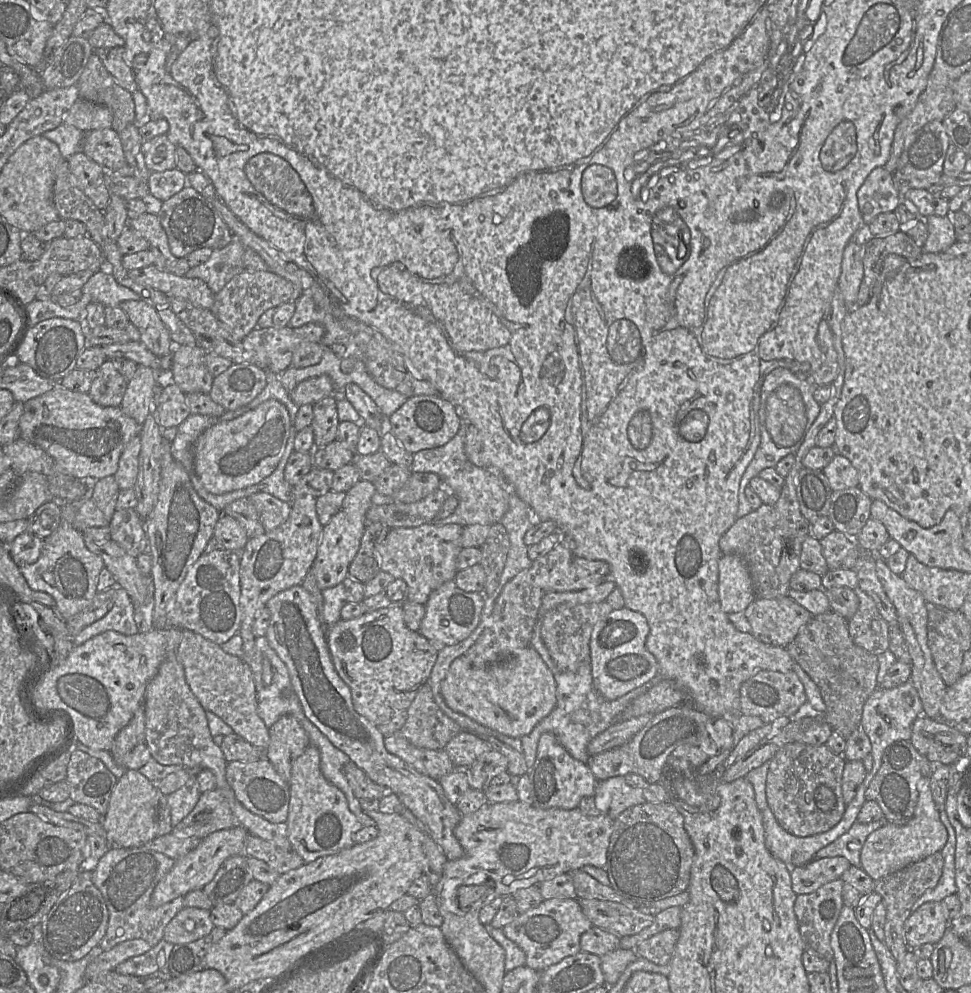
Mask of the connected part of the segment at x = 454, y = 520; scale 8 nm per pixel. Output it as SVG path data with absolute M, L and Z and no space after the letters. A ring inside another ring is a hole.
M460 414L460 425L457 433L446 444L417 451L413 454L410 466L412 473L434 473L438 475L443 486L451 491L459 501L456 510L444 519L435 519L437 525L458 524L462 527L480 524L489 525L500 523L508 510L510 489L502 478L489 468L477 467L472 464L464 451L466 421Z

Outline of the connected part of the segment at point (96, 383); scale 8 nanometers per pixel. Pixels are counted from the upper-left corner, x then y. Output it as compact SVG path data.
M106 360L96 371L88 392L91 399L105 407L120 407L128 381L116 369L113 360Z

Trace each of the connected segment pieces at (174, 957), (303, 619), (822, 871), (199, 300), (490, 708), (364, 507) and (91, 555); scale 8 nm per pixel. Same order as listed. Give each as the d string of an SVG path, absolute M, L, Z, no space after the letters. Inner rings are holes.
M214 927L207 936L199 940L174 945L169 958L171 976L190 975L204 970L207 952L225 936L226 932L224 928Z
M298 585L272 597L266 608L270 611L266 637L288 669L305 716L374 783L398 797L401 806L416 817L419 827L441 848L447 860L462 858L464 850L454 835L462 815L447 799L437 780L419 773L401 758L389 753L378 728L355 711L350 688L340 678L332 662L327 629L313 597L302 585Z
M842 856L813 859L803 866L791 867L792 890L797 895L810 894L823 885L841 878L851 866Z
M154 265L129 270L128 275L133 281L159 290L169 298L183 299L207 310L211 310L214 304L215 294L199 278L187 278L163 272Z
M532 647L485 667L474 667L465 655L450 665L441 684L447 706L479 724L513 738L531 733L557 704L557 684L552 671Z
M360 480L346 493L338 513L323 527L316 559L312 565L312 573L321 591L335 587L349 577L349 566L360 548L367 526L366 512L372 506L372 497L375 493L376 489L373 482Z
M62 520L58 529L44 539L39 559L33 564L18 566L29 587L35 591L46 592L51 595L55 600L55 610L66 620L85 609L92 602L98 593L98 579L105 564L100 555L87 548L83 534Z

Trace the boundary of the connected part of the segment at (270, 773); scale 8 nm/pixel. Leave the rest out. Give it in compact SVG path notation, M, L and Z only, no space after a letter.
M261 757L259 760L251 762L228 762L226 779L236 798L249 811L272 823L284 823L287 821L290 802L289 784L282 779L266 757Z

